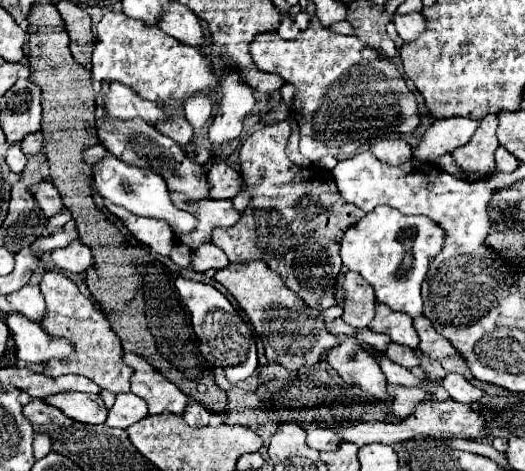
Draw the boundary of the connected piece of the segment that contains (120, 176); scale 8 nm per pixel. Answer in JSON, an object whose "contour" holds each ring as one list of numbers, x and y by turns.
{"contour":[[108,153,106,159,100,159,96,163,96,171,92,175,94,185,98,189,98,193,104,199,110,199,112,203,132,211,134,215,142,215,142,217,152,217,152,219,164,219,170,227,178,227,182,233,192,231,196,225,196,219,182,209,176,209,174,203,170,201,170,193,166,187,166,181,156,175,152,169,148,167,136,167,136,165,126,165,124,161,116,159,116,155]]}

